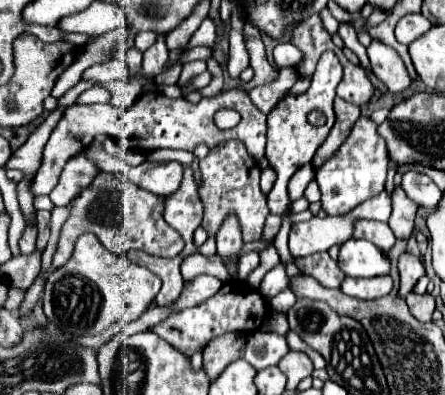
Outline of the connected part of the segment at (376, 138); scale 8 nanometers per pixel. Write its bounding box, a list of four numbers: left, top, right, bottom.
[316,117,390,215]

